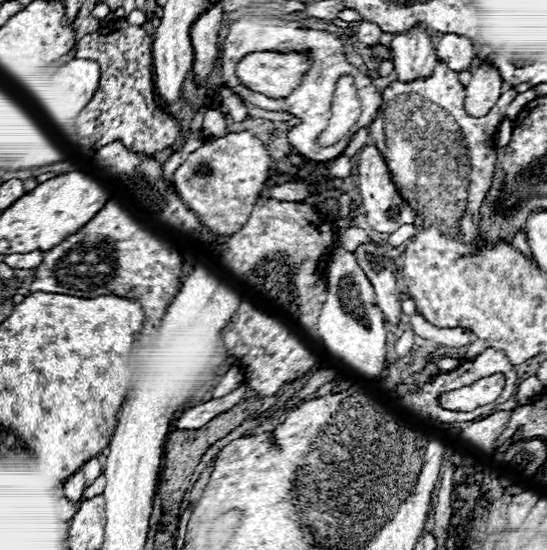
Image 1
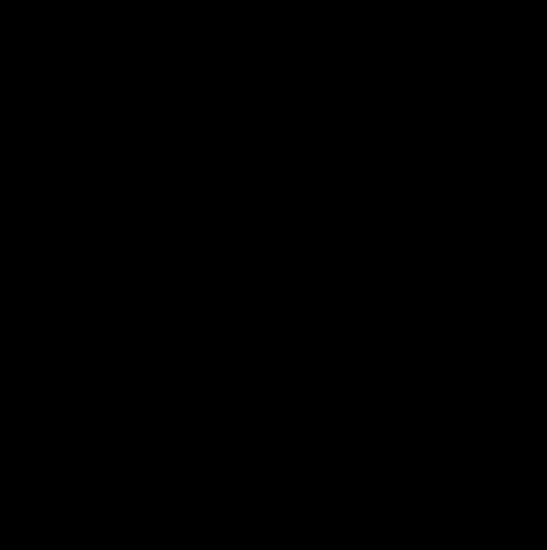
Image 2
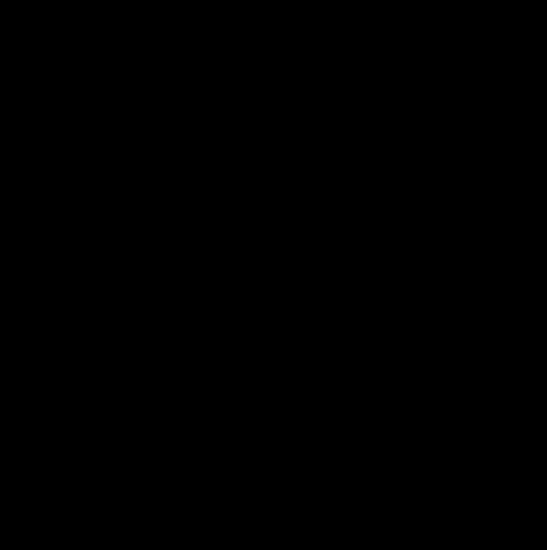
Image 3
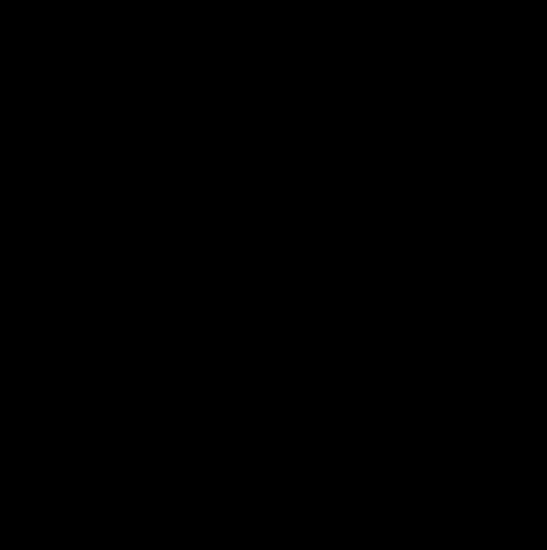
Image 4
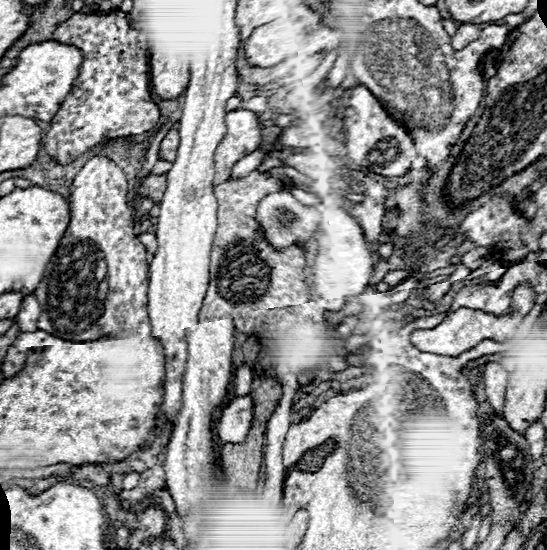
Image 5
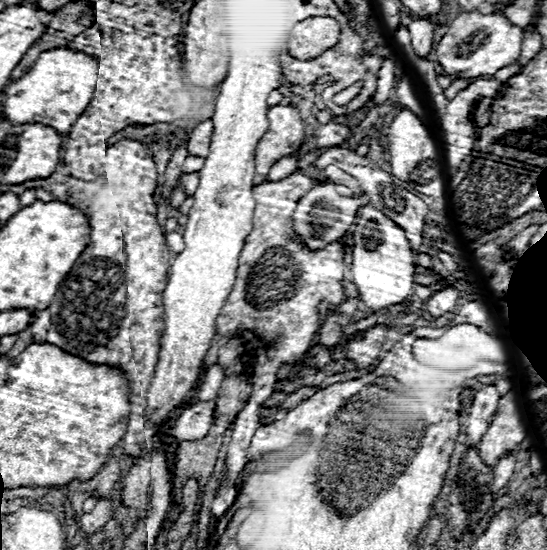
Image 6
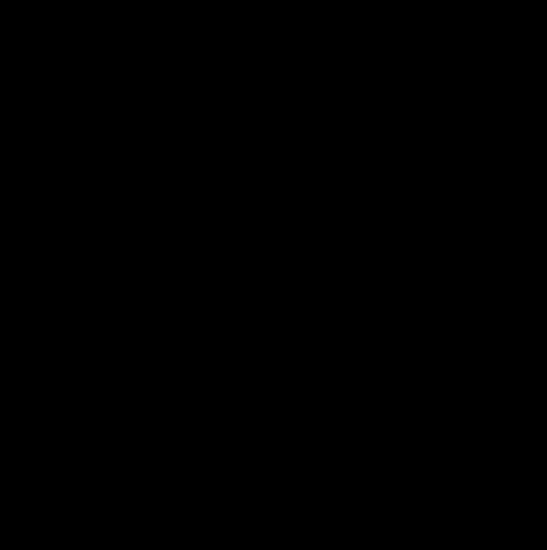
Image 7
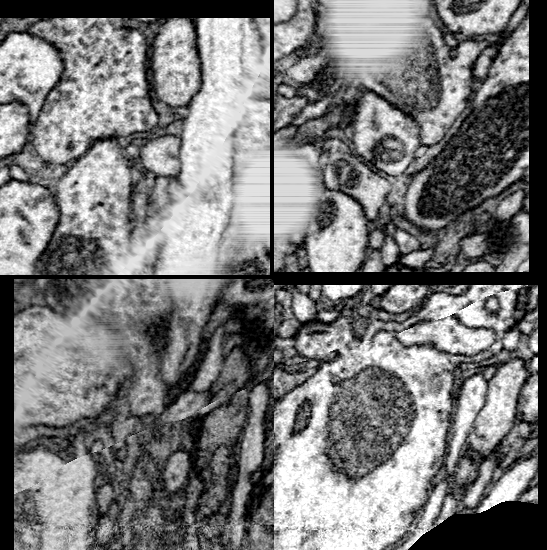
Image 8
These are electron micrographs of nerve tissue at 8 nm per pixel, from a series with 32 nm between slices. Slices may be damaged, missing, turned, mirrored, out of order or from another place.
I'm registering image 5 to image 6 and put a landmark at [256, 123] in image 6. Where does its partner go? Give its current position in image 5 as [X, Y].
[216, 130]

